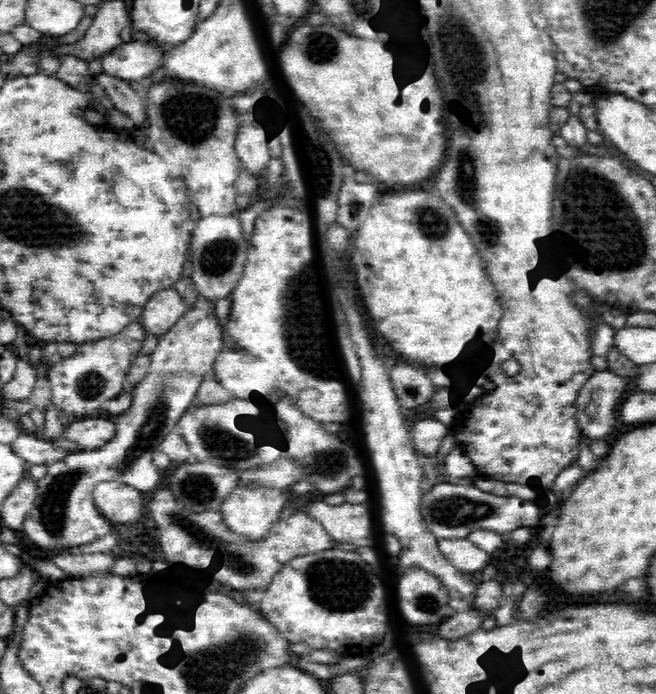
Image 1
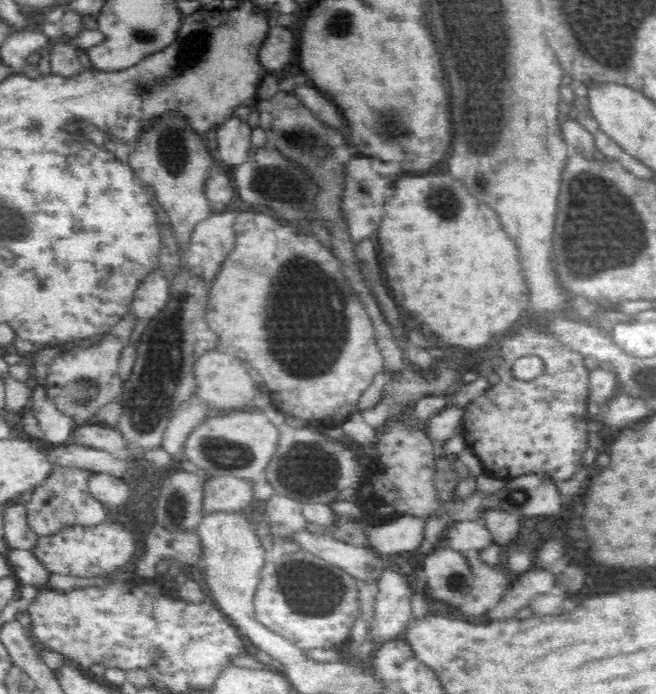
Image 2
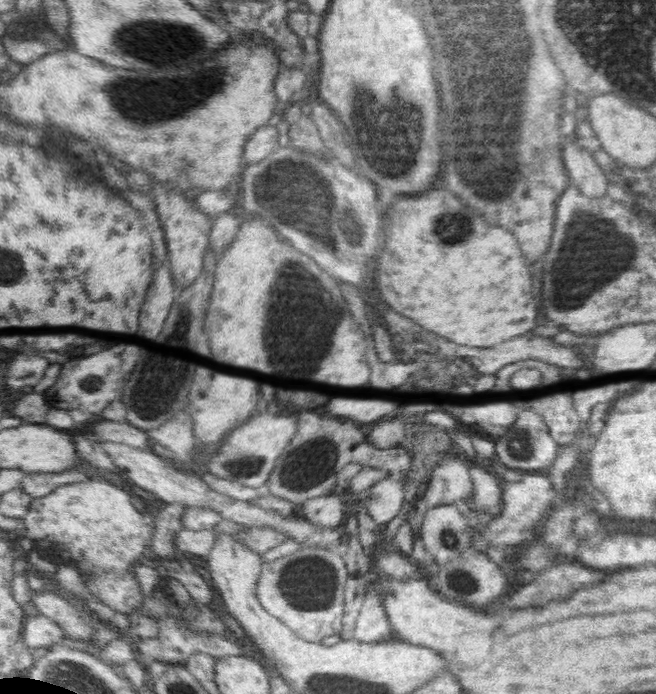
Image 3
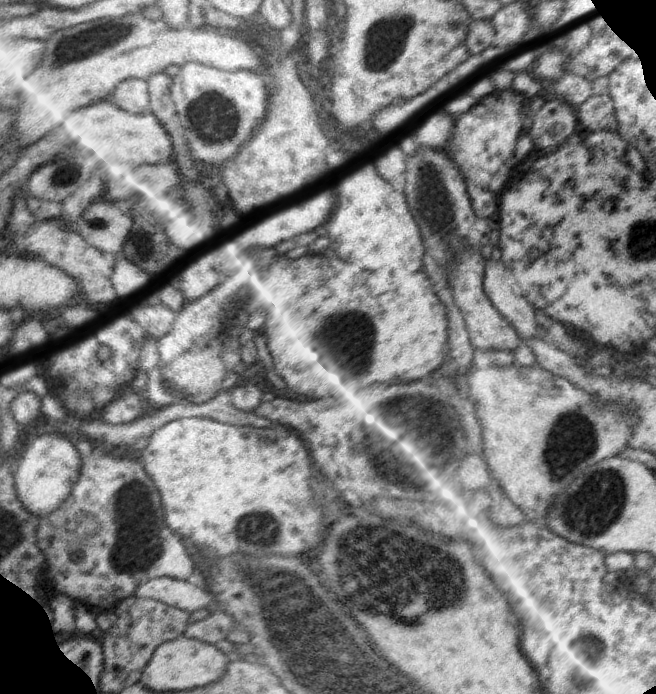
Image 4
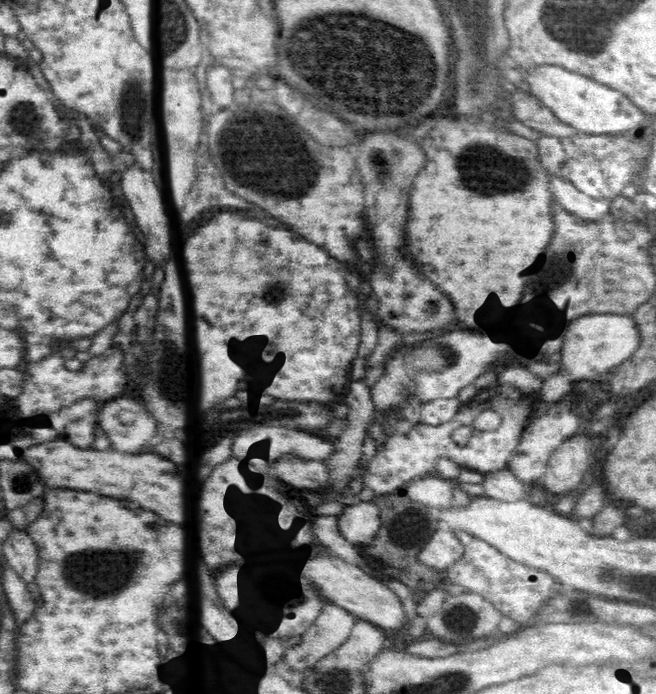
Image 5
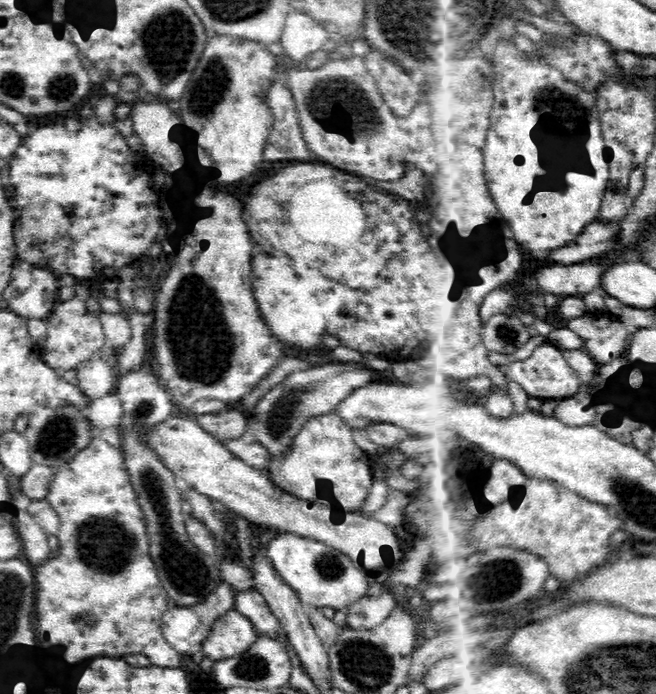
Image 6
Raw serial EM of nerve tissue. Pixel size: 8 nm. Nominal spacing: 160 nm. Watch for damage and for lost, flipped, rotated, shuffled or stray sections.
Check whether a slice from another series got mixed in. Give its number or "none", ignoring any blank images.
none

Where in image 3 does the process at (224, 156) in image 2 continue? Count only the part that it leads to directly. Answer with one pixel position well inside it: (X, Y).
(261, 144)

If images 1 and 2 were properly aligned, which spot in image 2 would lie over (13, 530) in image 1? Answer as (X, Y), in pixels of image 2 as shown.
(9, 531)

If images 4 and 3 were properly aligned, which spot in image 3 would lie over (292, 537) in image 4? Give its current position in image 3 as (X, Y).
(445, 190)

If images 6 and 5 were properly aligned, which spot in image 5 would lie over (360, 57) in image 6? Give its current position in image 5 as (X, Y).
(279, 93)

